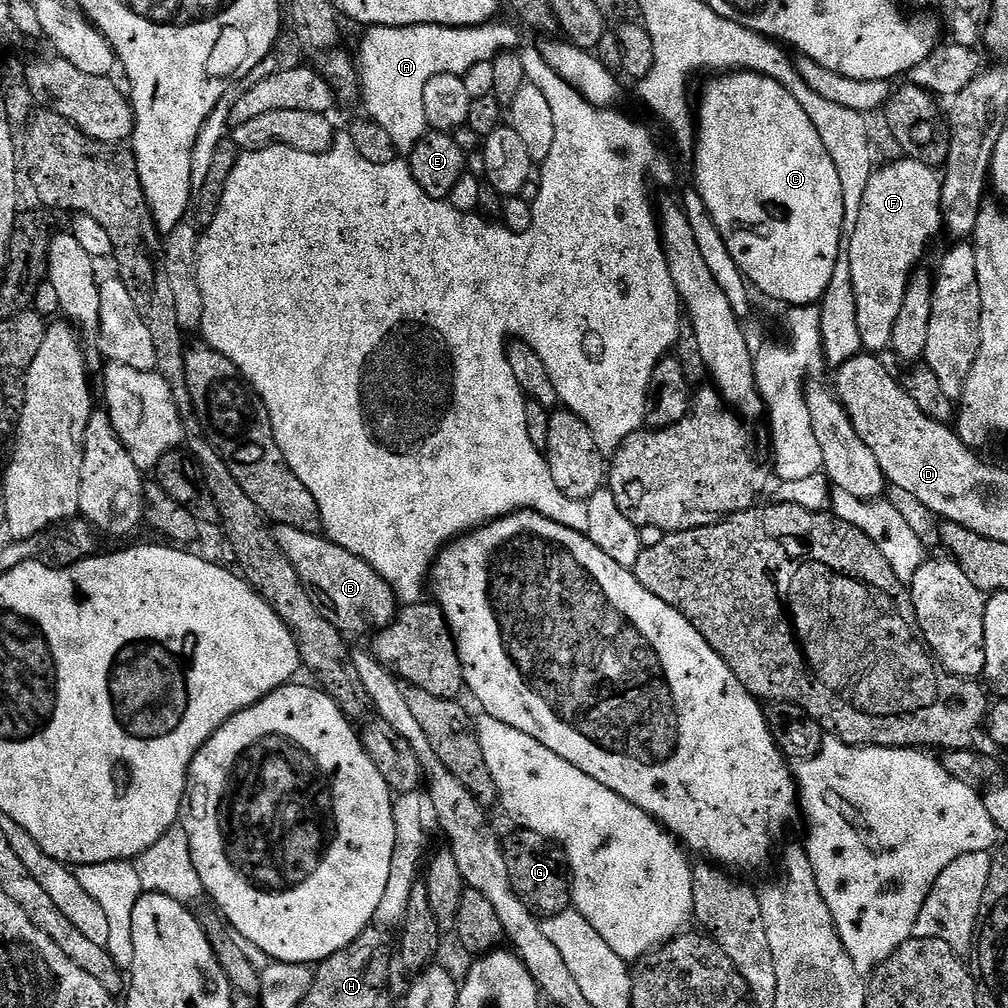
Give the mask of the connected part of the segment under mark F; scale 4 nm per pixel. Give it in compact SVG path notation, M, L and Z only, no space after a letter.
M899 159L873 171L866 194L862 194L858 222L850 225L846 236L846 258L850 262L854 286L858 334L864 348L872 354L883 353L883 348L889 347L908 280L918 264L916 260L923 256L926 242L942 230L941 173L918 160Z

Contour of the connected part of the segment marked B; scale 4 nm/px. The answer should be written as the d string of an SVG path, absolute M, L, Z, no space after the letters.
M278 524L272 528L274 538L286 554L294 574L308 588L310 598L320 607L320 613L339 632L375 634L396 619L398 601L394 589L358 554L350 554L327 535L298 530L293 524Z

